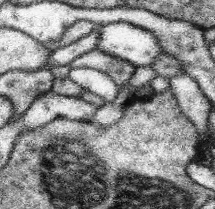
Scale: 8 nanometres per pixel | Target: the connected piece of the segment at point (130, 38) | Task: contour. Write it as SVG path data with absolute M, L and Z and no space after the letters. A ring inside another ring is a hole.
M128 23L99 25L96 49L130 62L134 66L148 66L163 52L157 38L147 30Z

